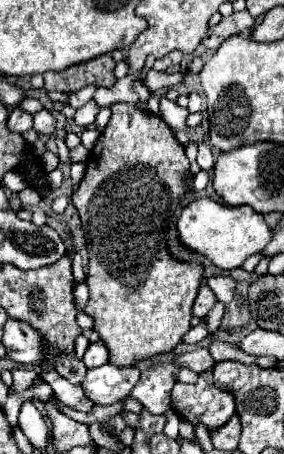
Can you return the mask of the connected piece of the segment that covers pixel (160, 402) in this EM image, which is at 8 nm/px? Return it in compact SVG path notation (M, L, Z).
M176 363L156 365L144 371L130 391L130 397L140 401L142 407L154 415L166 413L170 409L170 391L178 381L178 371L180 367Z

